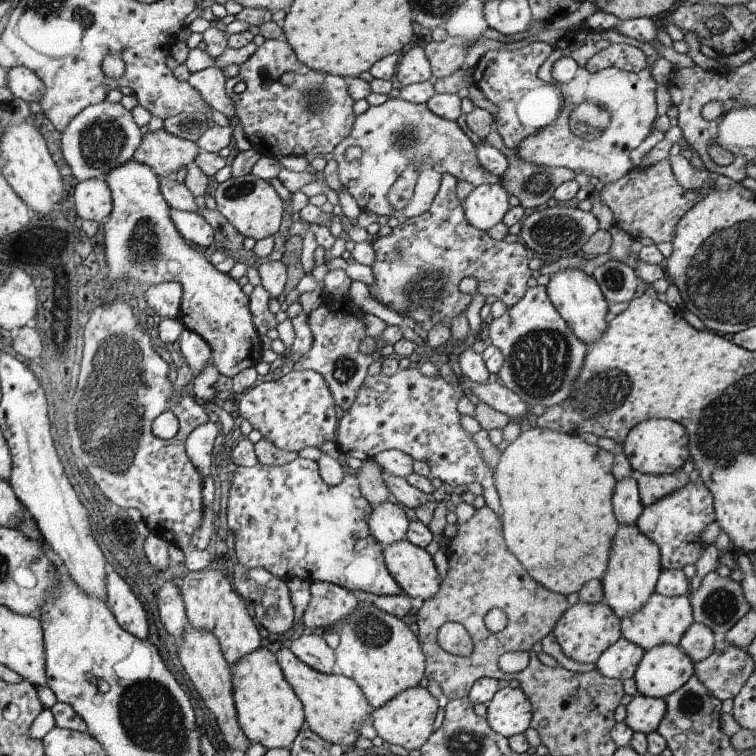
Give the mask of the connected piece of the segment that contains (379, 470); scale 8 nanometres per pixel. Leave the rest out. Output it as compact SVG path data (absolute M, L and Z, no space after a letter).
M375 457L362 462L357 473L358 482L361 482L362 494L375 505L392 500L389 487L385 482L384 468L376 462Z

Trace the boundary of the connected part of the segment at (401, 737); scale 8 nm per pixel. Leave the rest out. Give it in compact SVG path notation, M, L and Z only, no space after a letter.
M415 686L397 694L380 709L375 709L372 724L377 735L390 745L405 746L406 750L418 750L425 745L435 731L436 712L438 712L436 698L428 692L426 687Z

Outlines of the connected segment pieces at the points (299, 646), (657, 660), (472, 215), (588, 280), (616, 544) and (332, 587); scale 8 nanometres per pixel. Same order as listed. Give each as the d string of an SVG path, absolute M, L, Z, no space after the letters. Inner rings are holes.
M303 634L294 640L289 648L302 662L314 670L330 674L336 663L336 650L330 648L323 636Z
M661 644L645 651L633 677L640 693L664 699L694 674L694 662L680 646Z
M488 182L473 187L461 202L465 217L481 231L487 231L503 220L510 210L510 194L499 182Z
M579 269L558 271L550 276L546 287L552 304L567 322L570 330L582 342L593 345L599 338L602 338L609 325L607 320L609 304L593 275L588 275Z
M619 524L609 550L609 563L601 578L605 603L619 619L640 610L650 594L655 591L655 584L663 569L658 545L637 525Z
M314 581L309 586L311 597L301 621L310 630L330 629L333 622L349 617L358 606L356 596L346 587L326 581Z

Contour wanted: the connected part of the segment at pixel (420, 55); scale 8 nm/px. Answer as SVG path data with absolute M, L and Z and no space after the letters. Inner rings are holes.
M421 47L408 50L398 63L398 71L395 75L403 84L402 86L428 81L432 73L425 50Z

